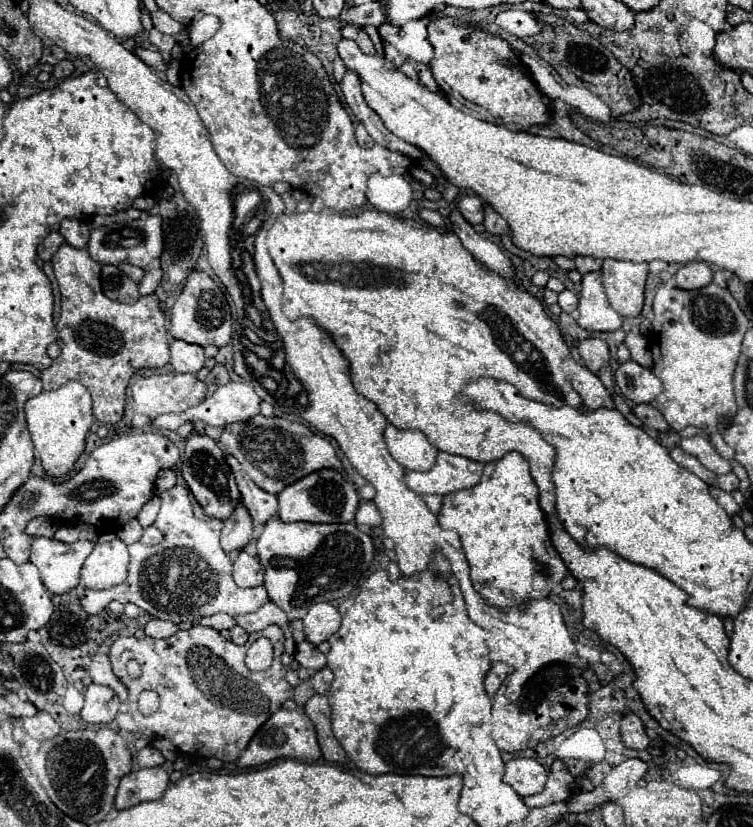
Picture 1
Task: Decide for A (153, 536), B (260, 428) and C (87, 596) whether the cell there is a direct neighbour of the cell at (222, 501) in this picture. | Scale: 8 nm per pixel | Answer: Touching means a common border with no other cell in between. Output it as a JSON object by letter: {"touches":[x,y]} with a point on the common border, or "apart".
{"A":"apart","B":{"touches":[221,448]},"C":{"touches":[199,503]}}

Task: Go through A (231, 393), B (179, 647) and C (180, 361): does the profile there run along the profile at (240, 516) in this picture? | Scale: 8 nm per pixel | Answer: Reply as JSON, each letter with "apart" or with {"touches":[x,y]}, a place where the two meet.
{"A":"apart","B":"apart","C":"apart"}

